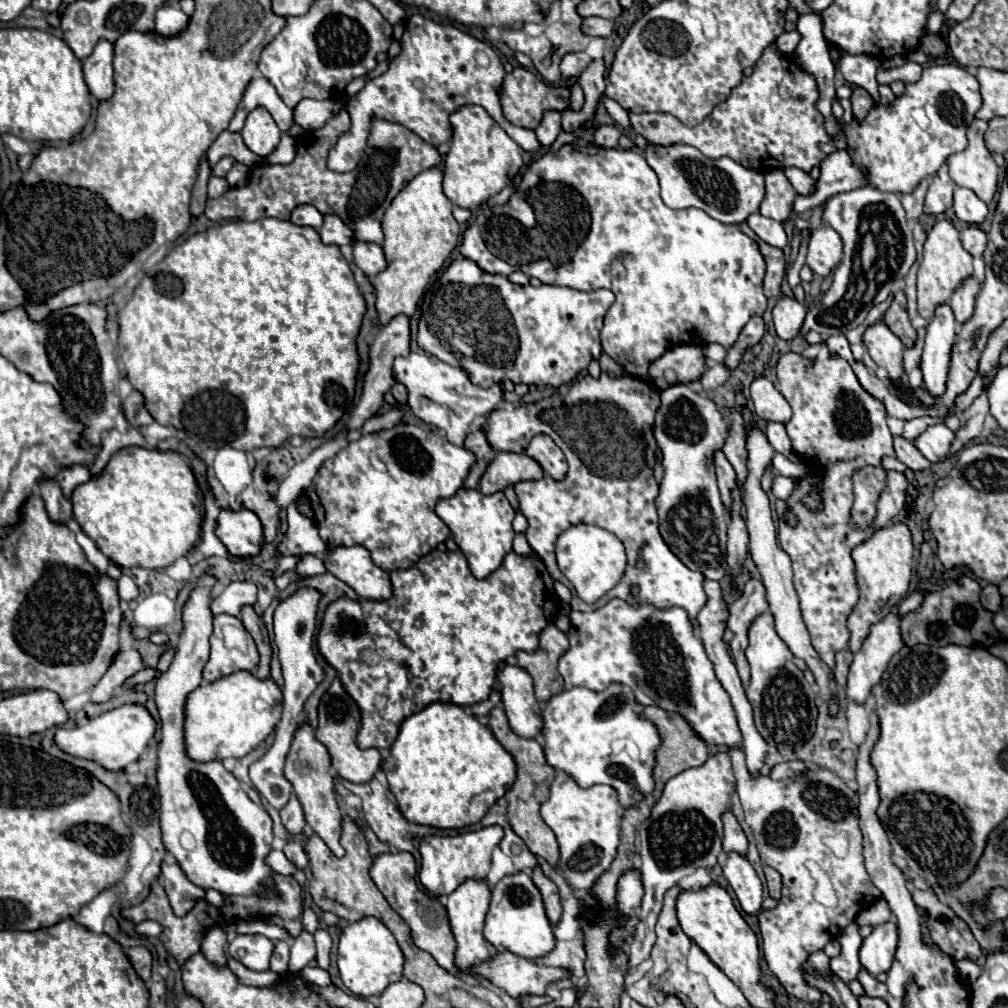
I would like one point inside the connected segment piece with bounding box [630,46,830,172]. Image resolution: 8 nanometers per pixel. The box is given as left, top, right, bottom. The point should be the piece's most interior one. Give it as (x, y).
(772, 114)

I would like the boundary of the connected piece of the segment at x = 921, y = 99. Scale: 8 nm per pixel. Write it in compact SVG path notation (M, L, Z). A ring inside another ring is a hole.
M930 64L924 68L918 82L906 84L904 94L892 102L892 108L876 104L864 120L852 118L852 122L844 124L842 132L848 142L848 154L852 156L852 162L866 172L866 180L870 186L884 192L912 194L916 184L920 184L920 180L924 178L932 178L950 154L966 148L966 130L980 106L982 96L974 74L958 64Z

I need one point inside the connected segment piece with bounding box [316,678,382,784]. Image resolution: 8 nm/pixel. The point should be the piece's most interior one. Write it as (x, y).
(338, 716)

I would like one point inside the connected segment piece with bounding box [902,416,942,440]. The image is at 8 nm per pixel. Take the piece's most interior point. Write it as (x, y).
(913, 427)

